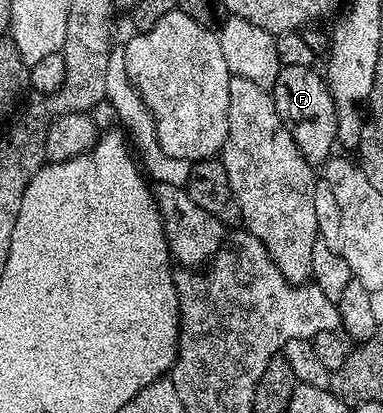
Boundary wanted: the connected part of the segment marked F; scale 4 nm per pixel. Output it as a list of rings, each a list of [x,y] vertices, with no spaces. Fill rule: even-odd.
[[[281,65],[272,95],[276,110],[286,123],[286,128],[302,152],[302,157],[312,166],[322,166],[335,151],[334,139],[338,136],[340,109],[334,102],[330,85],[326,83],[323,73],[314,71],[311,66]]]

